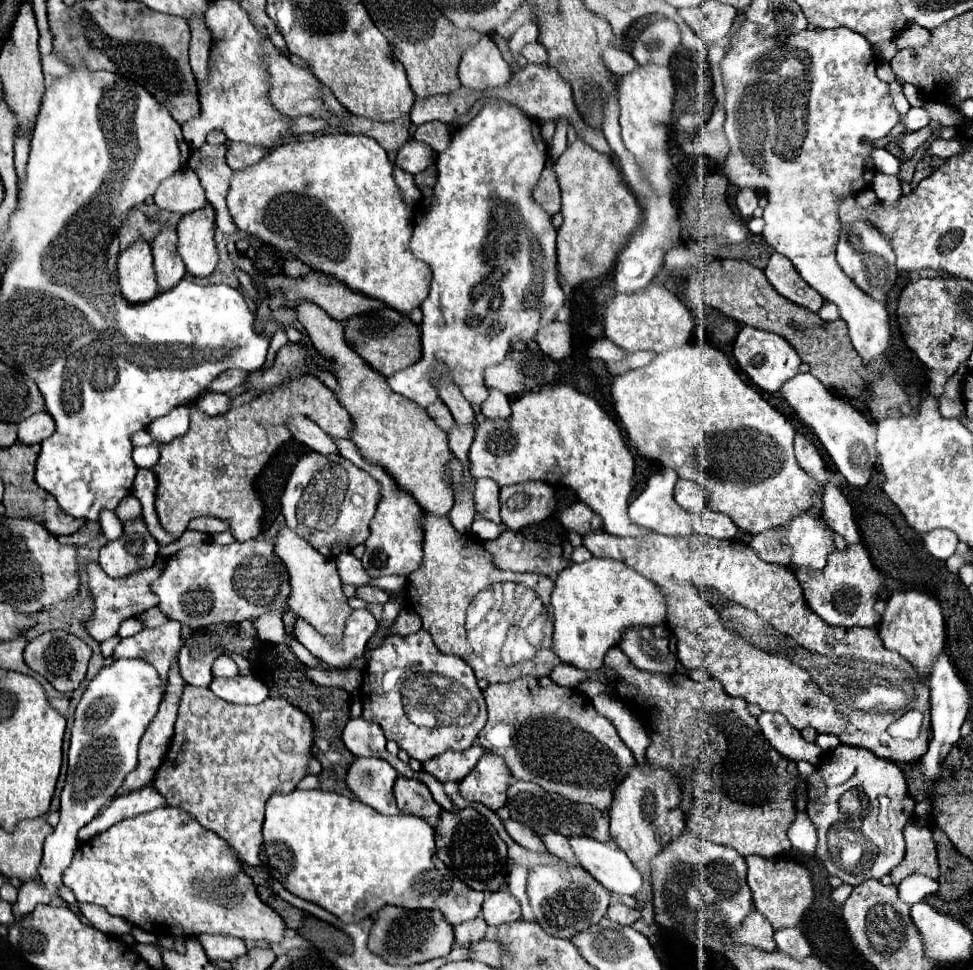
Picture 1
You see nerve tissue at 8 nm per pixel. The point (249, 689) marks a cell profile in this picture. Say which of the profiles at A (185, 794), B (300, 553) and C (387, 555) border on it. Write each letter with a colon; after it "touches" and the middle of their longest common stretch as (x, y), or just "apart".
A: touches (234, 702)
B: apart
C: apart

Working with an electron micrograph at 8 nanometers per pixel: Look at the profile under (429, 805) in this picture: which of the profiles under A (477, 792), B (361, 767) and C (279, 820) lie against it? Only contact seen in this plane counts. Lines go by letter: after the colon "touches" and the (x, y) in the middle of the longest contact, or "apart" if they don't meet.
A: apart
B: touches (394, 796)
C: touches (415, 814)

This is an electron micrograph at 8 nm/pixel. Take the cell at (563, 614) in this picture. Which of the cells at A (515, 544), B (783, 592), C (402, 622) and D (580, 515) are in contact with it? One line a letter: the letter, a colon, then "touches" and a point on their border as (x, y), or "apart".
A: touches (560, 570)
B: touches (643, 576)
C: apart
D: apart

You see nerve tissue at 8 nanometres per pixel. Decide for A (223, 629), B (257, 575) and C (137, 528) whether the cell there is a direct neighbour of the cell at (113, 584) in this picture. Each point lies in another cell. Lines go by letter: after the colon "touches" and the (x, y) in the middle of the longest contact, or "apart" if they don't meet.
A: apart
B: touches (154, 580)
C: touches (122, 575)

